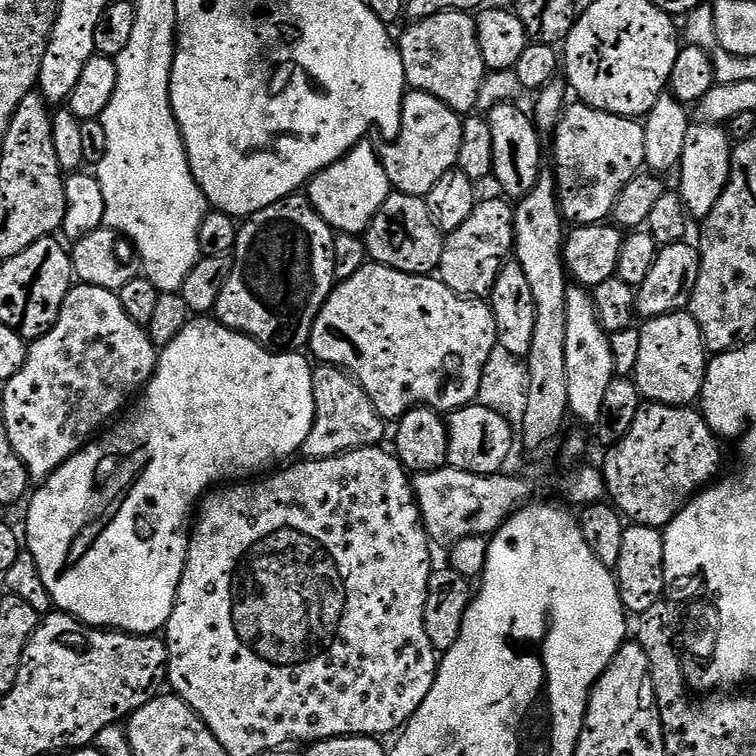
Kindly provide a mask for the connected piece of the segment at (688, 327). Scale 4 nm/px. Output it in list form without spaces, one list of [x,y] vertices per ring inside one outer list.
[[[687,310],[671,312],[653,320],[644,320],[638,342],[638,362],[634,379],[641,397],[654,404],[692,406],[699,401],[706,378],[709,353],[704,347],[702,330]]]

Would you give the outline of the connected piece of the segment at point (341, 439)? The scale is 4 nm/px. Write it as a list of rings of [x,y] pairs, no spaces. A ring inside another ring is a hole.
[[[320,364],[312,369],[314,386],[314,426],[302,449],[303,455],[310,460],[321,460],[352,452],[356,448],[374,448],[384,436],[385,417],[374,410],[370,398],[364,393],[356,380],[342,368],[332,364]]]

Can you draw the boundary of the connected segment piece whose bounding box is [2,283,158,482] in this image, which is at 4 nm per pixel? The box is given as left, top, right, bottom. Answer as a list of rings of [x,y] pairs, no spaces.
[[[77,283],[68,291],[54,326],[46,335],[39,336],[28,344],[22,370],[18,370],[14,378],[3,381],[2,384],[2,423],[6,426],[10,446],[14,446],[14,454],[18,454],[24,463],[29,477],[36,482],[47,480],[50,474],[54,474],[54,470],[58,470],[58,466],[62,466],[62,462],[83,448],[109,421],[119,417],[120,407],[129,403],[128,396],[135,397],[152,376],[156,369],[157,355],[158,348],[148,337],[145,325],[134,322],[134,318],[122,310],[122,302],[117,293],[102,286],[82,283]]]

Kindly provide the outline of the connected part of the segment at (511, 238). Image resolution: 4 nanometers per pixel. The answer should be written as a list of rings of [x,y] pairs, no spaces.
[[[481,199],[470,210],[470,218],[458,226],[458,230],[447,233],[442,246],[442,258],[438,279],[454,294],[469,298],[488,298],[504,263],[513,255],[516,242],[514,218],[516,213],[507,199]]]

